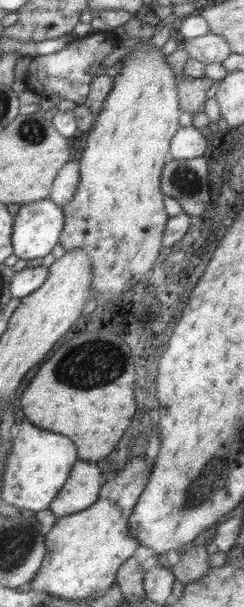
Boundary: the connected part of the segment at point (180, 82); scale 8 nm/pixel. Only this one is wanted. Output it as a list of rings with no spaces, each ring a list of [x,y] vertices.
[[[180,74],[174,78],[180,112],[195,114],[203,111],[203,103],[207,99],[205,91],[216,82],[204,76],[193,79],[193,77]]]

